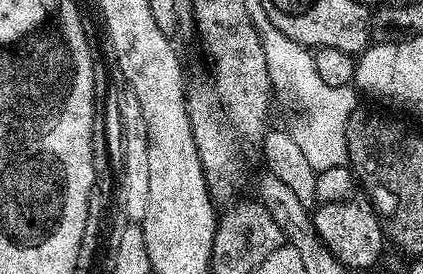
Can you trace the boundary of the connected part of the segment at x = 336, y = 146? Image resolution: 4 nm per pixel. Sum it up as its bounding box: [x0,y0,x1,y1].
[260,24,359,172]

